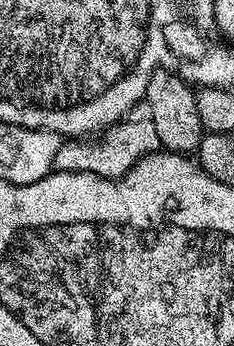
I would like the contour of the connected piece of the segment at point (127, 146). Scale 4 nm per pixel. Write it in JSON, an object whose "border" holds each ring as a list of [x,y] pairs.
{"border":[[[128,118],[113,125],[99,138],[72,138],[61,143],[58,154],[54,154],[55,171],[85,172],[87,176],[105,176],[107,180],[125,176],[143,156],[161,151],[158,130],[154,130],[154,122],[147,118],[132,119]]]}

